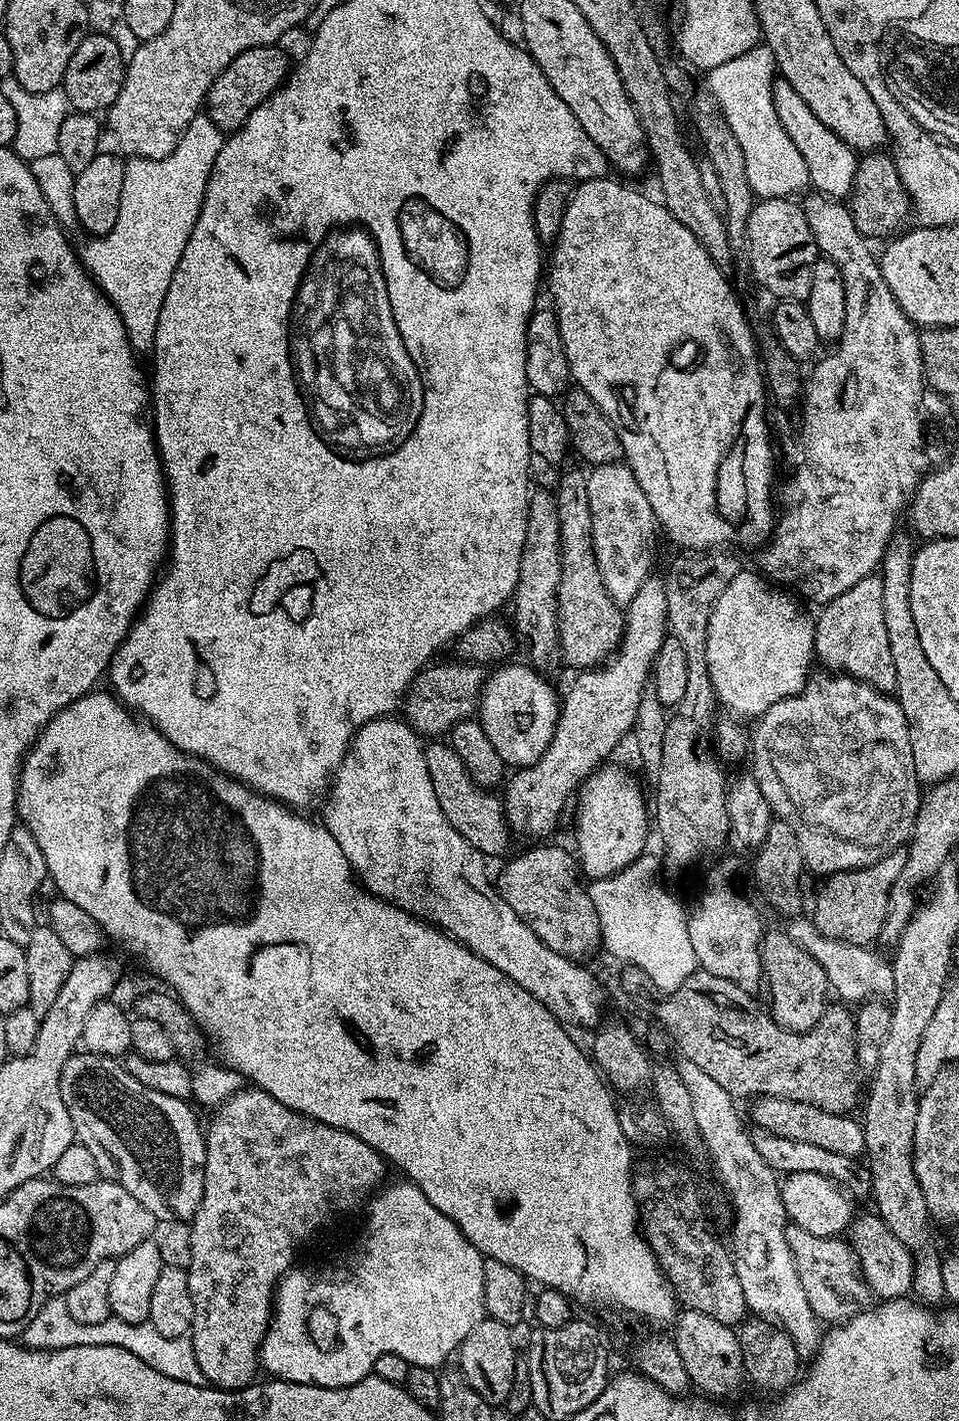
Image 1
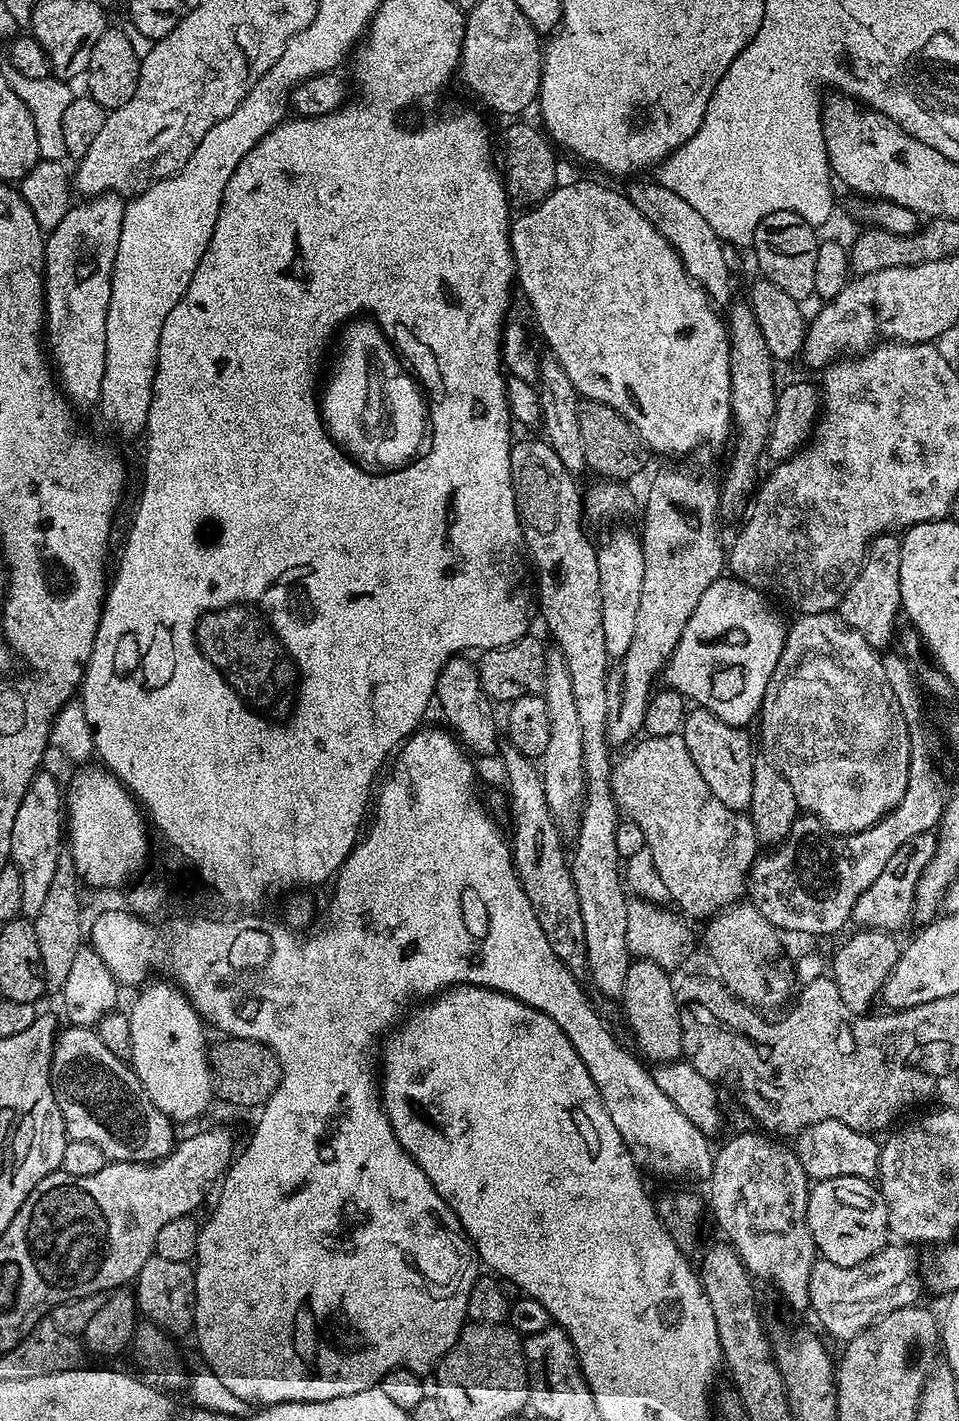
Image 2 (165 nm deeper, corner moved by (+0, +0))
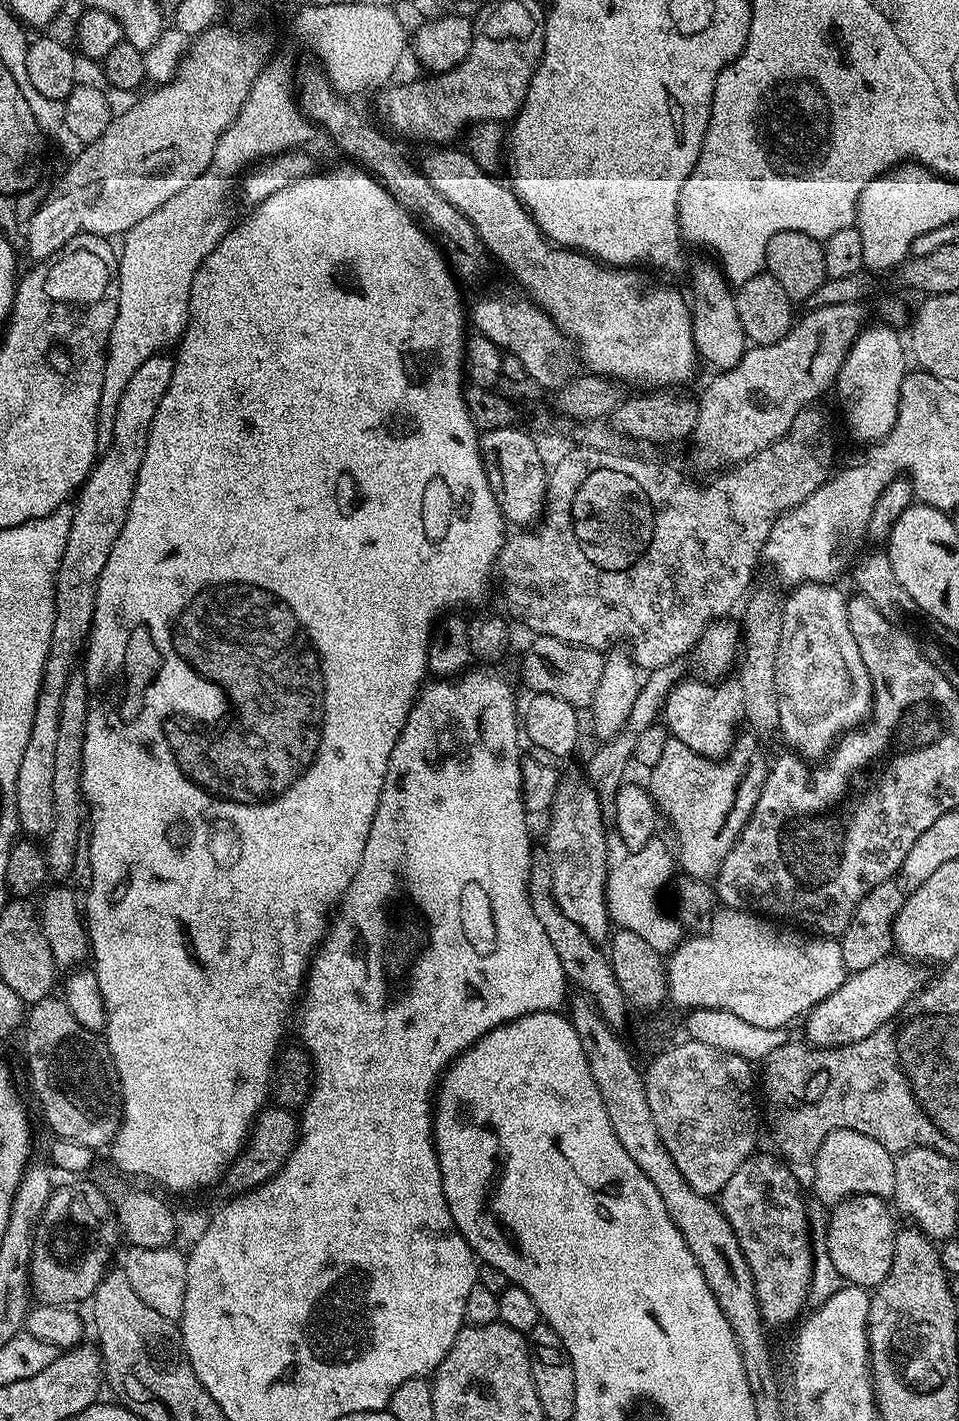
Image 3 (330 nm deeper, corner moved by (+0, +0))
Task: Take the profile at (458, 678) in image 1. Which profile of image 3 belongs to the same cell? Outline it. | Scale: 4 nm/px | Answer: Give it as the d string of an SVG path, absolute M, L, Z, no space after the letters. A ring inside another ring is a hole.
M536 636L533 641L520 664L520 676L529 688L529 693L562 698L578 710L587 709L594 698L594 690L598 690L598 682L602 679L605 653L596 652L593 648L579 648L549 636Z

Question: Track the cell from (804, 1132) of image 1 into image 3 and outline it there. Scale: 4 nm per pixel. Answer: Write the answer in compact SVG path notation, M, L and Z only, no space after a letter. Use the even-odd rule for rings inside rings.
M835 1128L818 1146L816 1155L810 1161L812 1167L812 1188L821 1205L832 1206L849 1196L891 1197L894 1190L896 1156L882 1146L882 1142L874 1142L866 1134L858 1134L858 1130Z

